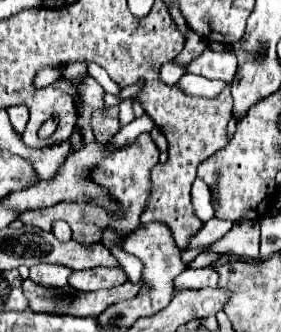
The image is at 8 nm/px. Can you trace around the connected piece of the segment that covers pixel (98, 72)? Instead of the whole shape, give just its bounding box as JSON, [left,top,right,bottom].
[88,64,120,96]

